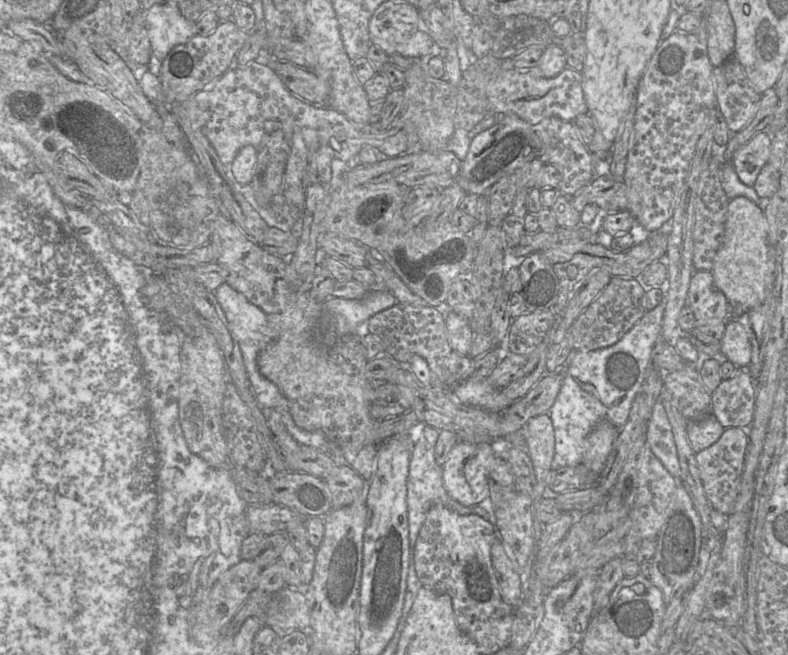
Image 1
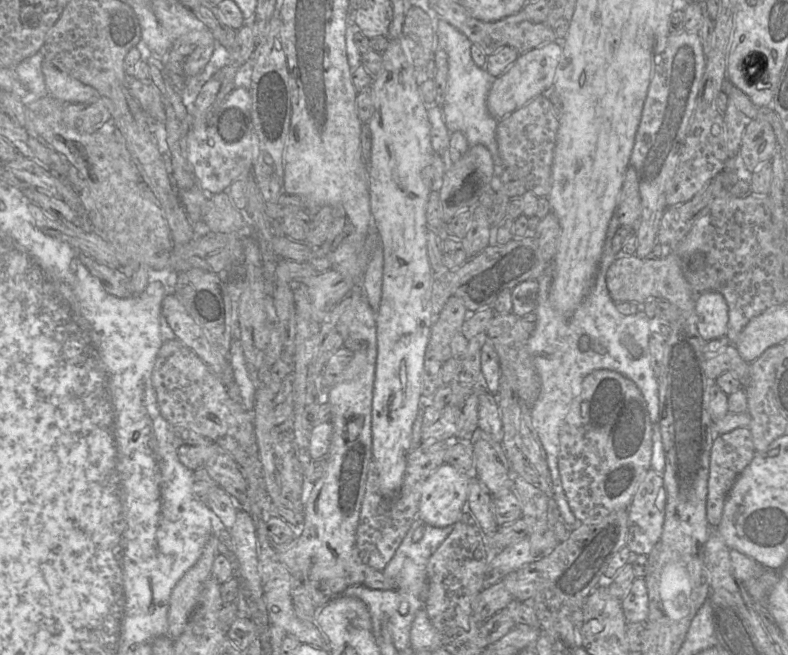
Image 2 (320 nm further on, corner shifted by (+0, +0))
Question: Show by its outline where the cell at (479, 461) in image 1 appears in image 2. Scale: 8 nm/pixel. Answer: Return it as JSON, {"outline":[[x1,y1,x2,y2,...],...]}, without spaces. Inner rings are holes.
{"outline":[[442,464,423,485,418,518,434,527,454,525,466,508,471,474]]}

